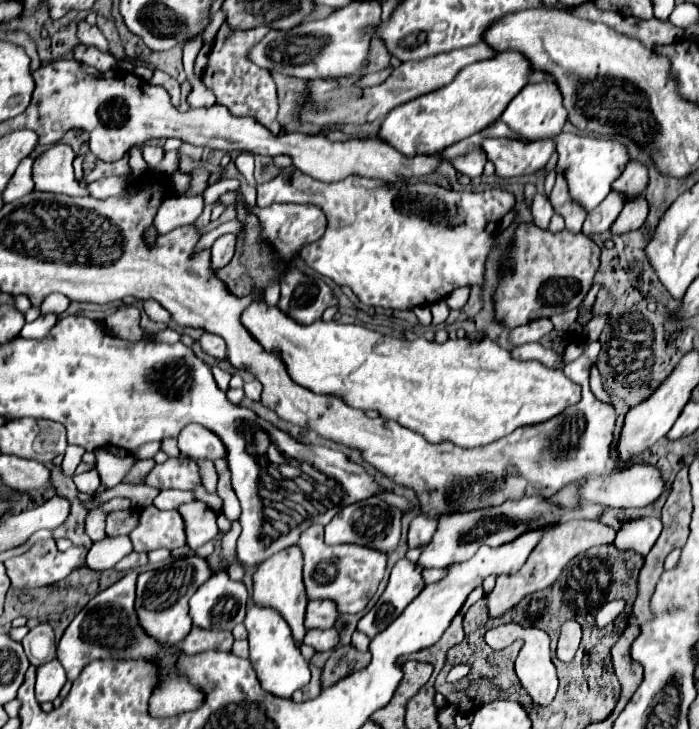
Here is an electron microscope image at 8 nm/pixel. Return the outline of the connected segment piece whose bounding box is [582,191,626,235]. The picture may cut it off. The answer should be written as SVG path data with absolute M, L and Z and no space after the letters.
M612 191L596 209L592 209L584 221L582 233L590 235L590 233L604 233L612 227L612 223L616 221L616 217L620 215L620 209L626 203L626 195Z

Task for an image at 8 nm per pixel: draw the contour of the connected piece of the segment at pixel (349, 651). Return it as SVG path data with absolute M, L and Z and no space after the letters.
M354 645L336 647L322 669L322 687L334 685L334 681L338 681L340 677L346 677L350 671L356 671L356 669L362 669L362 665L368 665L368 661L370 661L370 653L358 651Z

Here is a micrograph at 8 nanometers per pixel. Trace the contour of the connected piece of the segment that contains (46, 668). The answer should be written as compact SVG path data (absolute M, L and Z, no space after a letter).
M58 659L36 669L36 699L38 703L54 701L66 683L66 673Z

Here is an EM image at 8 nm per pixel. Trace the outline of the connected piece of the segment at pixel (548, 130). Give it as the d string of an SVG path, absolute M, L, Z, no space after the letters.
M540 81L540 83L528 83L518 93L518 97L512 103L508 103L508 107L504 109L500 119L510 129L522 133L528 139L548 139L562 131L562 127L568 119L568 113L562 105L562 97L560 97L560 91L556 89L556 85L552 81Z

